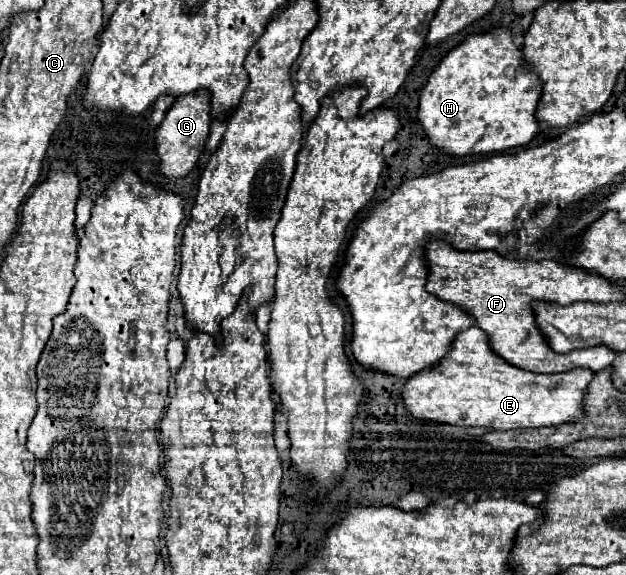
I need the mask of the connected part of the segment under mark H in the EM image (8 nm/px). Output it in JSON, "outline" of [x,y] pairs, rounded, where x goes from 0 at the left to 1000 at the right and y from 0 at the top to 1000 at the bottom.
{"outline":[[[788,52],[778,59],[749,63],[740,77],[720,87],[704,111],[685,132],[669,170],[666,205],[688,254],[708,261],[720,271],[752,271],[752,268],[791,268],[816,257],[832,257],[848,247],[858,233],[855,184],[864,167],[864,143],[855,129],[835,122],[832,87],[819,77],[813,52]]]}

